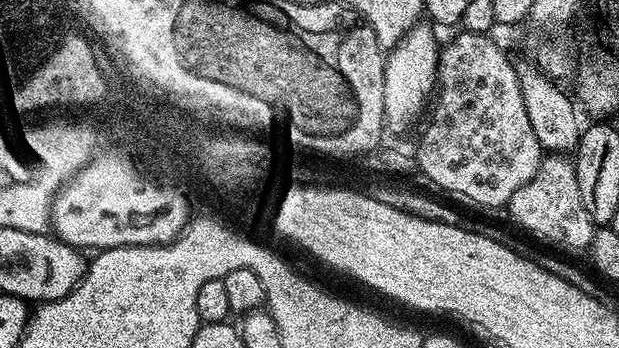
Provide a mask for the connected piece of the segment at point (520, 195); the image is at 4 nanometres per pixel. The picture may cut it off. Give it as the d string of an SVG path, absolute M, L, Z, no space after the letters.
M564 154L545 155L536 177L513 194L512 201L506 205L506 212L538 239L548 244L561 244L564 248L587 249L597 229L582 203L575 163Z

